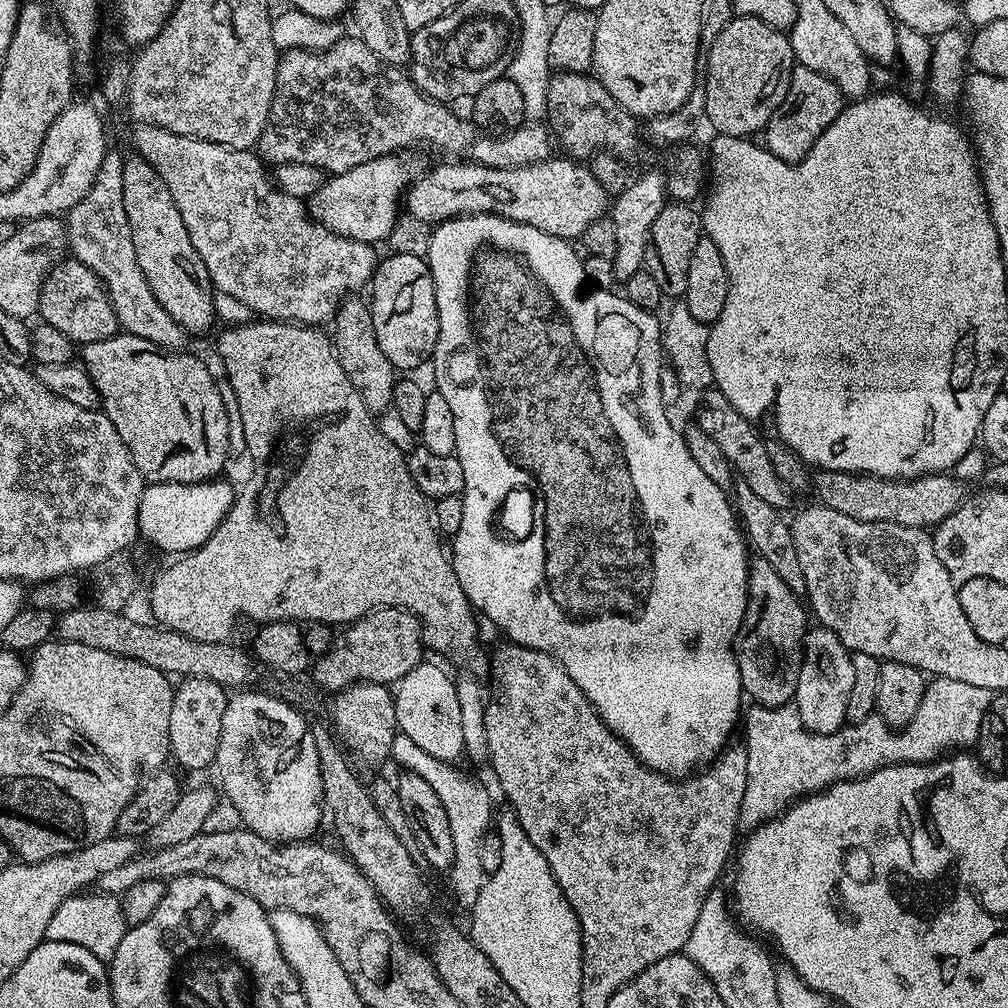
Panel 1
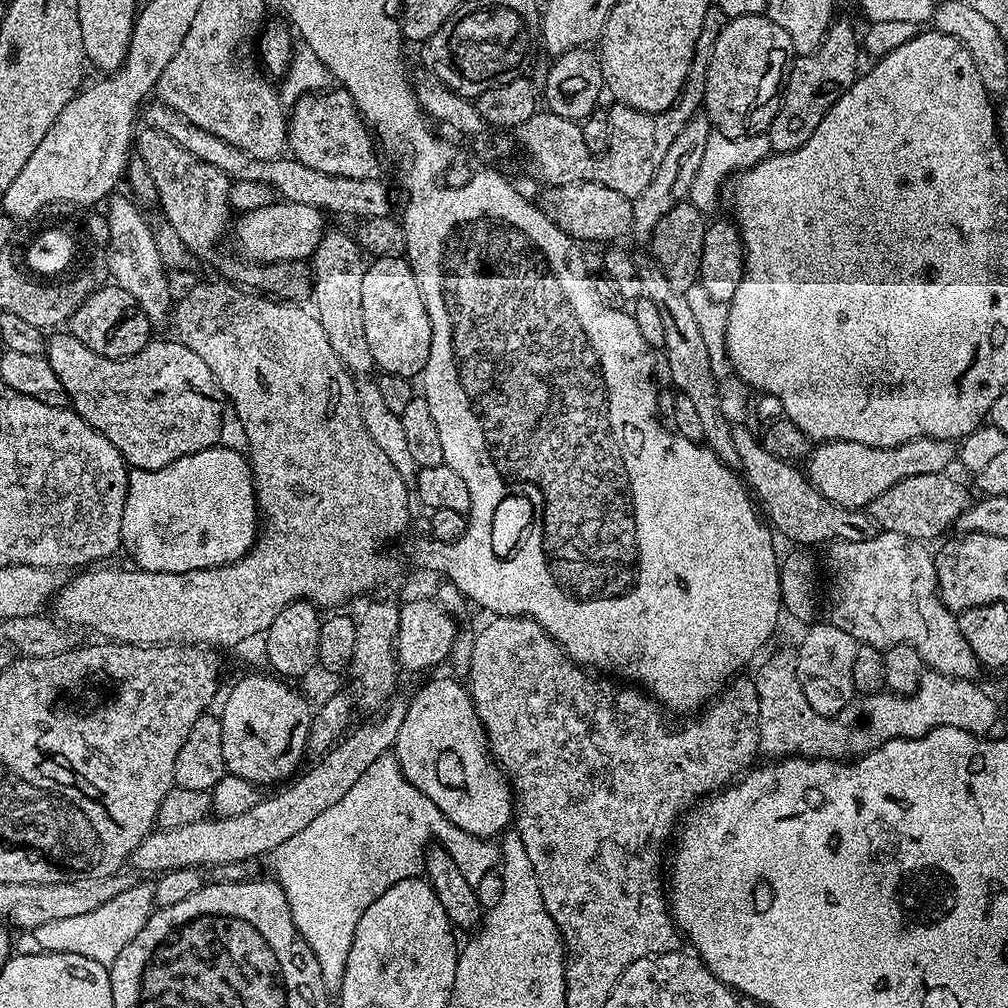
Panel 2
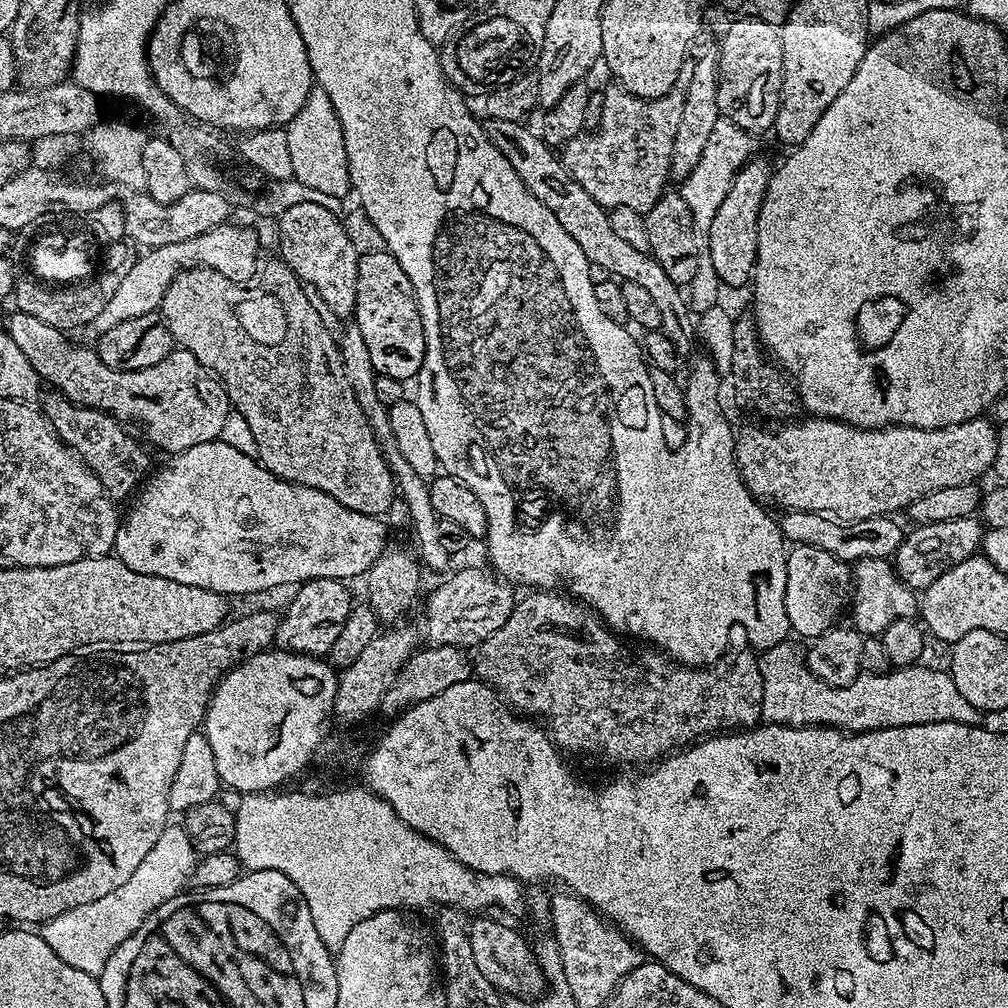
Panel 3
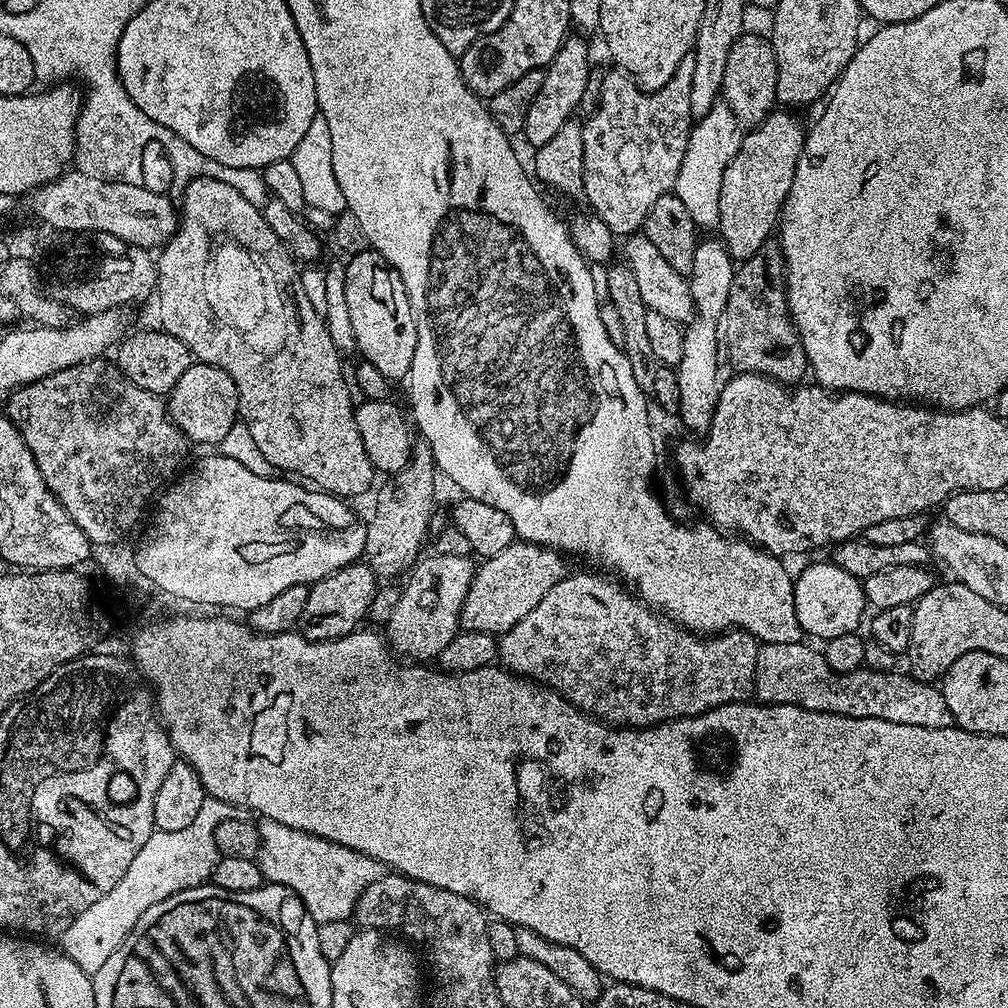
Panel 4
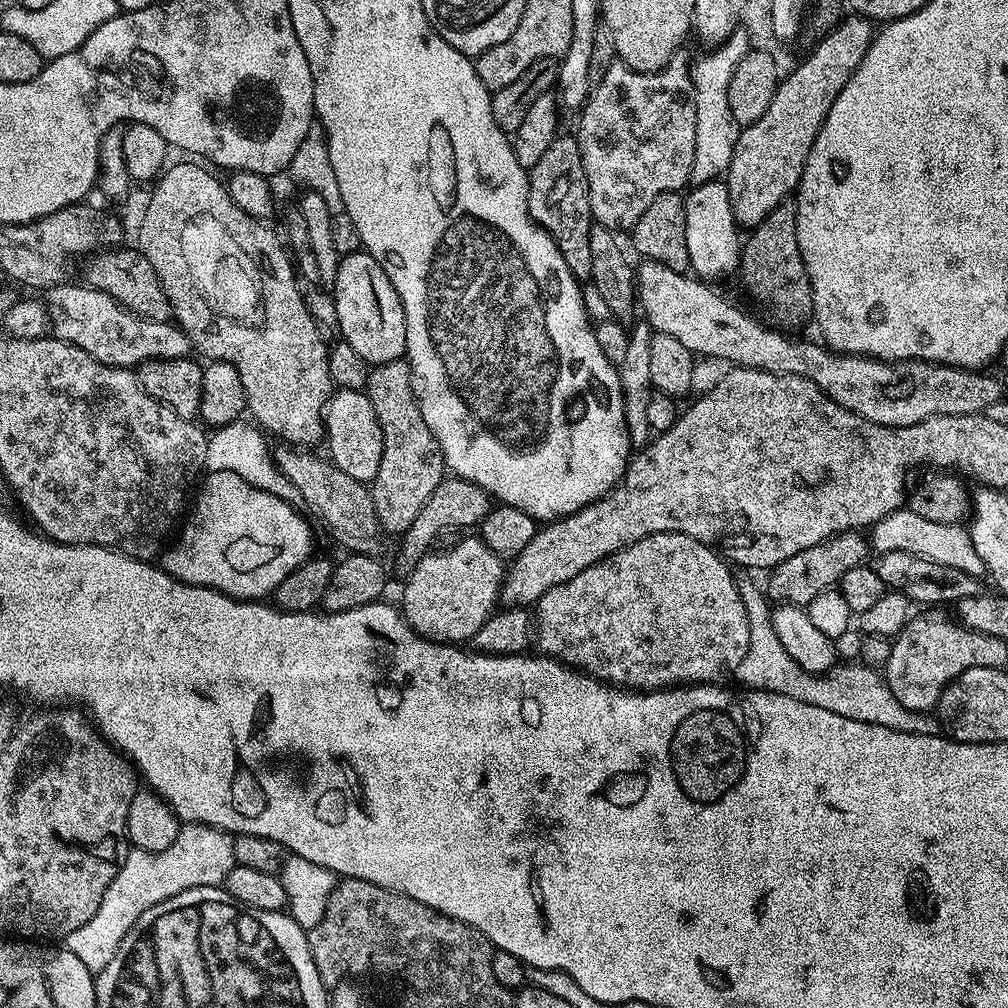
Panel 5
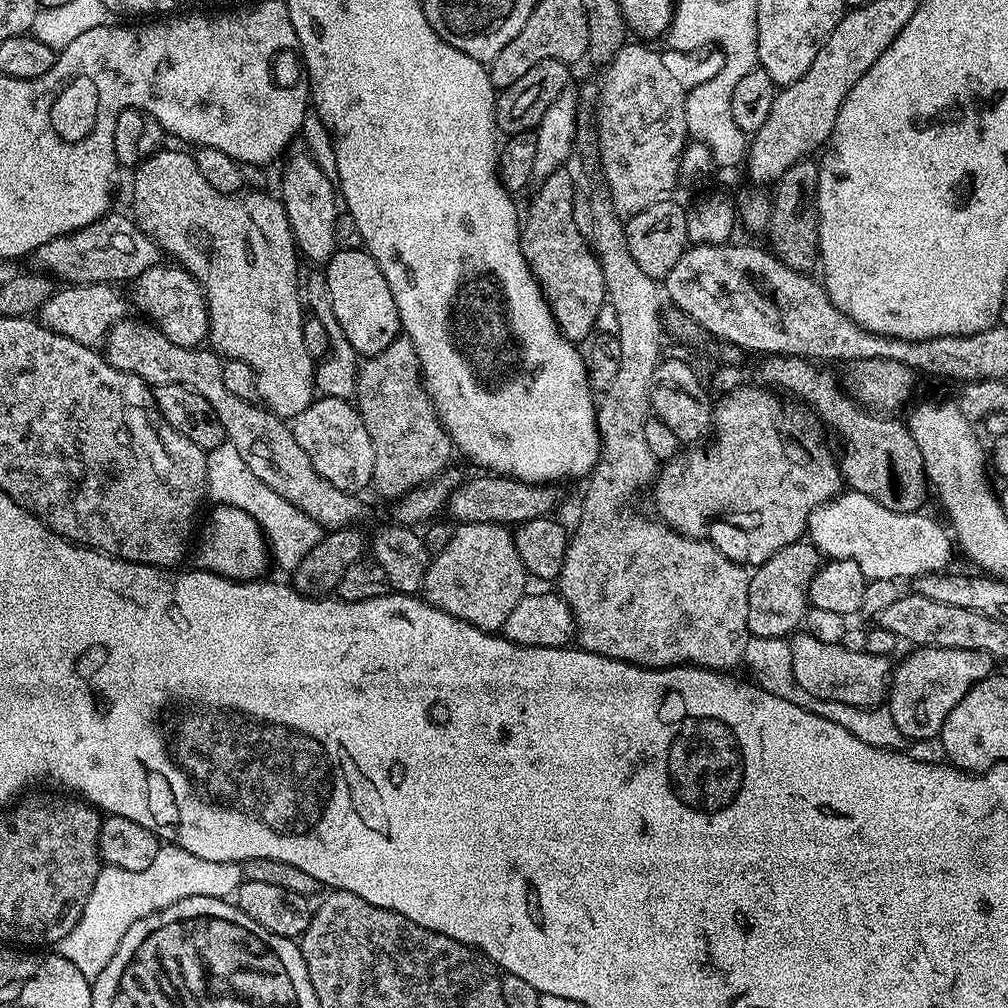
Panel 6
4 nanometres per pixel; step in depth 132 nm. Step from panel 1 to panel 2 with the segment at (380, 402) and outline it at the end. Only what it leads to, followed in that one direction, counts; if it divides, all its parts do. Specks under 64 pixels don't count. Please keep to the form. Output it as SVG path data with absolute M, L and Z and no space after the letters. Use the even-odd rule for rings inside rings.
M325 231L310 257L311 295L316 296L314 315L322 330L326 330L326 339L330 341L334 354L338 354L344 367L353 374L371 373L374 368L370 346L366 342L366 321L362 319L362 278L365 267L366 260L360 245L349 233L347 236L344 232Z

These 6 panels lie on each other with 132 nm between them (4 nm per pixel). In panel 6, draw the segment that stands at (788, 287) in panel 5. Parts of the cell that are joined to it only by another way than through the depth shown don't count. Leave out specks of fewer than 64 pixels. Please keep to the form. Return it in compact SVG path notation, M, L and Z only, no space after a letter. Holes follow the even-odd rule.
M815 159L796 160L774 185L772 200L767 191L752 186L749 192L738 196L738 220L752 232L760 232L768 224L768 244L772 255L778 257L790 270L811 273L818 264L818 218L816 217L816 191L818 190L819 163Z

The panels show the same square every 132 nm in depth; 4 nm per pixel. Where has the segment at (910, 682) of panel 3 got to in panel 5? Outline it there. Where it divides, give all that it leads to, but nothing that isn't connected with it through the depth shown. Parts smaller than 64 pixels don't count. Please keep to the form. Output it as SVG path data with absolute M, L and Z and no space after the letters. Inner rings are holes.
M744 570L735 573L738 594L742 594L742 602L746 606L746 622L750 622L750 646L746 650L746 658L742 658L734 673L735 679L740 679L745 689L786 694L786 698L798 698L798 702L822 706L822 710L842 714L842 718L854 718L854 722L870 722L906 734L941 735L941 721L927 712L906 710L906 706L894 698L894 690L890 690L883 675L875 668L866 668L859 662L848 662L819 674L802 670L802 666L798 666L798 662L786 654L782 642L778 642L778 634L774 634L772 608L767 595L761 585L759 588L748 576L751 575Z

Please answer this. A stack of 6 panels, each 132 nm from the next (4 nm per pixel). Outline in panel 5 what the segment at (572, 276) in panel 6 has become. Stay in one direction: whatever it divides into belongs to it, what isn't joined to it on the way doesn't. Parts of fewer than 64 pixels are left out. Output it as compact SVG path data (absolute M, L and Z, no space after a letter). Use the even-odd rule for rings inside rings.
M557 135L556 140L550 142L546 154L542 154L541 160L534 162L528 172L528 209L532 221L555 238L569 270L576 275L577 280L584 282L591 274L590 234L594 221L590 210L586 170L582 166L580 141L575 135L564 135Z

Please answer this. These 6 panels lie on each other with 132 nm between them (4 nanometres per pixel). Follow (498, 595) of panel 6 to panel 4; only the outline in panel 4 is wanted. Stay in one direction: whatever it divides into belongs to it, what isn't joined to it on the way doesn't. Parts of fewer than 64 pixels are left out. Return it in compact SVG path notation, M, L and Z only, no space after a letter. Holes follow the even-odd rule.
M429 554L427 556L417 560L407 573L406 579L403 581L405 584L402 584L400 588L398 607L394 610L394 614L390 614L390 622L386 626L387 647L397 657L407 658L412 662L435 661L442 654L442 650L446 650L446 646L450 646L456 633L461 631L460 610L468 593L474 571L474 564L471 564L473 561L467 556L459 556L458 558L453 558L450 554L442 554L441 556Z

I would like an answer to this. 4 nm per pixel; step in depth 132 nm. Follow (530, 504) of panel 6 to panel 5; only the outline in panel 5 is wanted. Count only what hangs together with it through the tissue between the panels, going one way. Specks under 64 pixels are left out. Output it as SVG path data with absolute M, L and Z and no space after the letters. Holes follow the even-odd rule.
M449 475L438 486L438 490L434 490L434 494L430 494L430 498L426 498L426 506L422 506L422 510L418 510L418 518L414 518L414 522L410 522L410 526L399 537L400 550L396 554L397 570L401 574L412 572L414 566L418 566L420 559L428 555L434 538L438 534L442 534L442 530L475 529L487 518L493 507L492 497L486 490L482 490L482 486L469 480L463 480L461 476Z

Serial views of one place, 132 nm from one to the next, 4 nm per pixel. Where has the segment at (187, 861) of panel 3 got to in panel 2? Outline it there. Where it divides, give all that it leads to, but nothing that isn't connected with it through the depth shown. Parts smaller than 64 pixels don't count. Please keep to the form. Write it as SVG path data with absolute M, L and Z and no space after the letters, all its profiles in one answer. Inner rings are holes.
M138 882L130 886L128 890L122 890L122 894L110 898L110 902L98 906L98 910L90 910L90 914L78 914L74 918L57 918L54 922L46 922L34 930L37 949L58 954L82 954L82 958L90 958L94 962L111 966L138 938L138 930L146 926L146 922L154 911L152 902L152 884Z

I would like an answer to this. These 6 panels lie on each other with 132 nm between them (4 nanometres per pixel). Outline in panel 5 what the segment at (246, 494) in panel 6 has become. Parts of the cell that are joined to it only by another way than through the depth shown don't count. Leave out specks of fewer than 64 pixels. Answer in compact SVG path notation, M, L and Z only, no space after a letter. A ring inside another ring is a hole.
M241 418L223 424L208 436L204 467L208 472L238 474L238 478L246 478L250 486L258 486L258 490L266 490L266 494L272 494L289 502L299 501L300 491L278 471L273 453L270 448L268 452L264 439L266 438L261 429L247 419Z

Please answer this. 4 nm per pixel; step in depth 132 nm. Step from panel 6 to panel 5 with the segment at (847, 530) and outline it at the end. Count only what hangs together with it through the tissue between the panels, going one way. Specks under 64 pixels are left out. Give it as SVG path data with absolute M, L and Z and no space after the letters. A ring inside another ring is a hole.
M909 508L892 512L874 524L870 530L870 544L880 554L910 553L938 562L939 565L950 566L951 569L963 570L971 576L981 577L986 570L978 550L974 549L971 531L965 525L933 522L920 514L914 514Z

